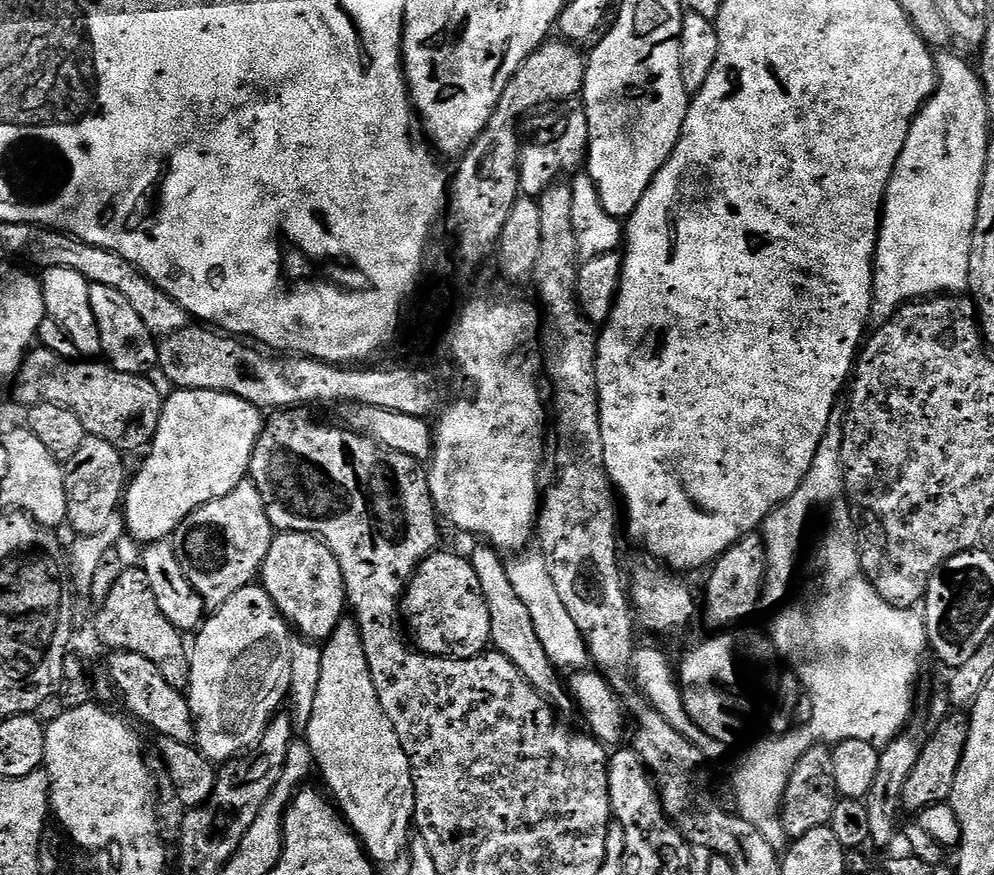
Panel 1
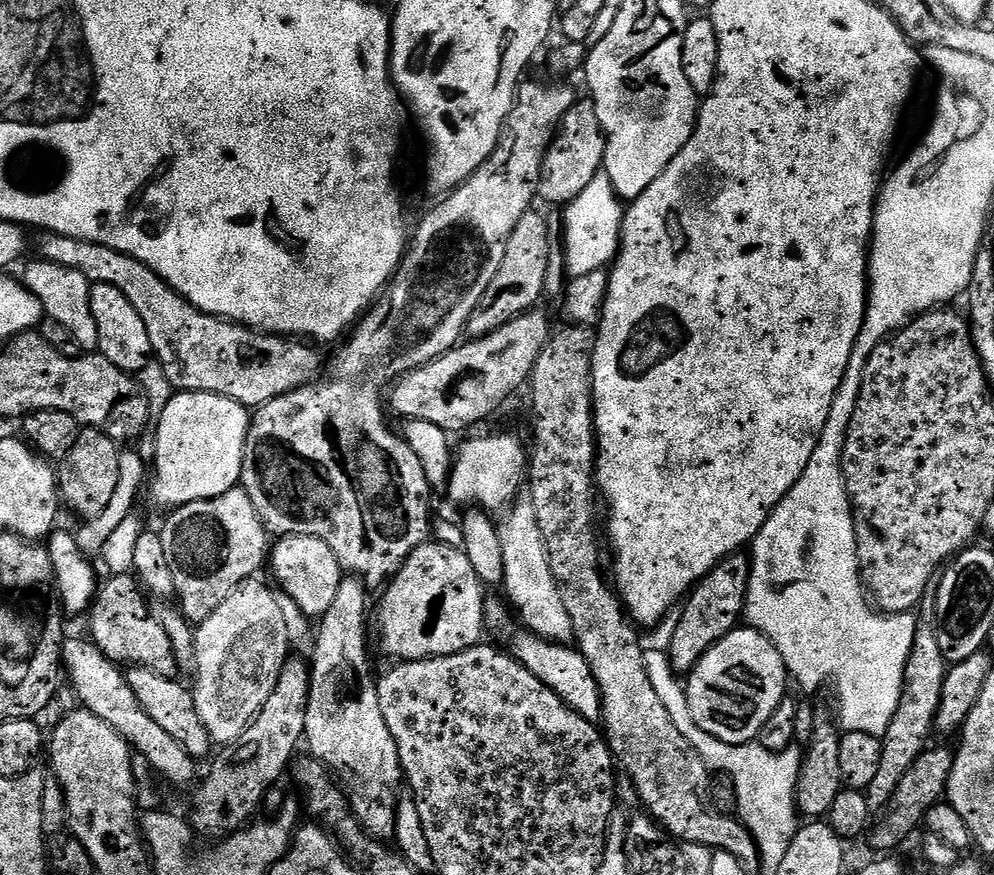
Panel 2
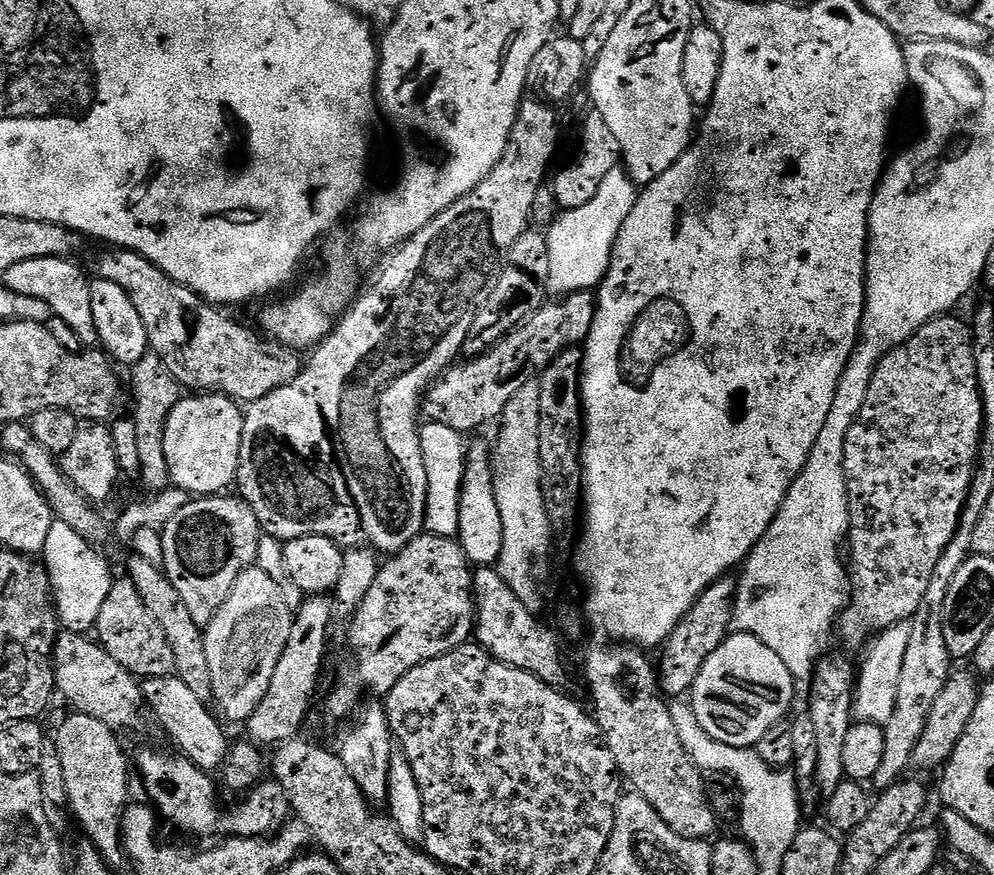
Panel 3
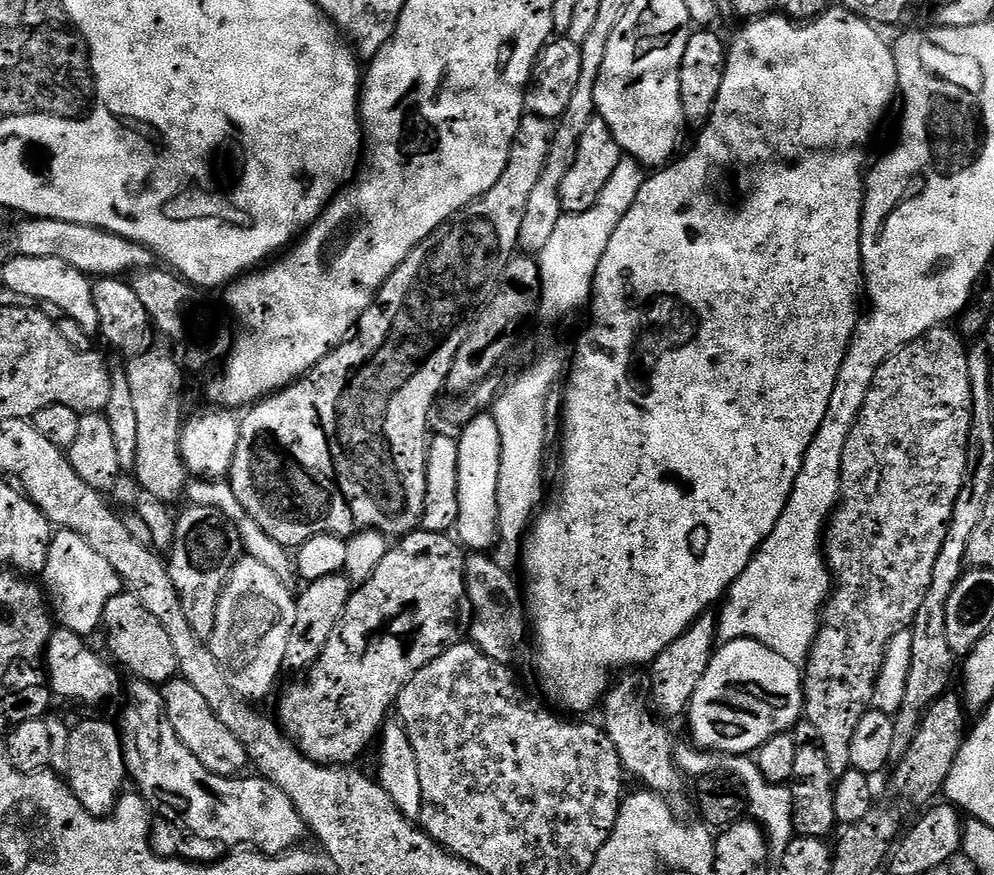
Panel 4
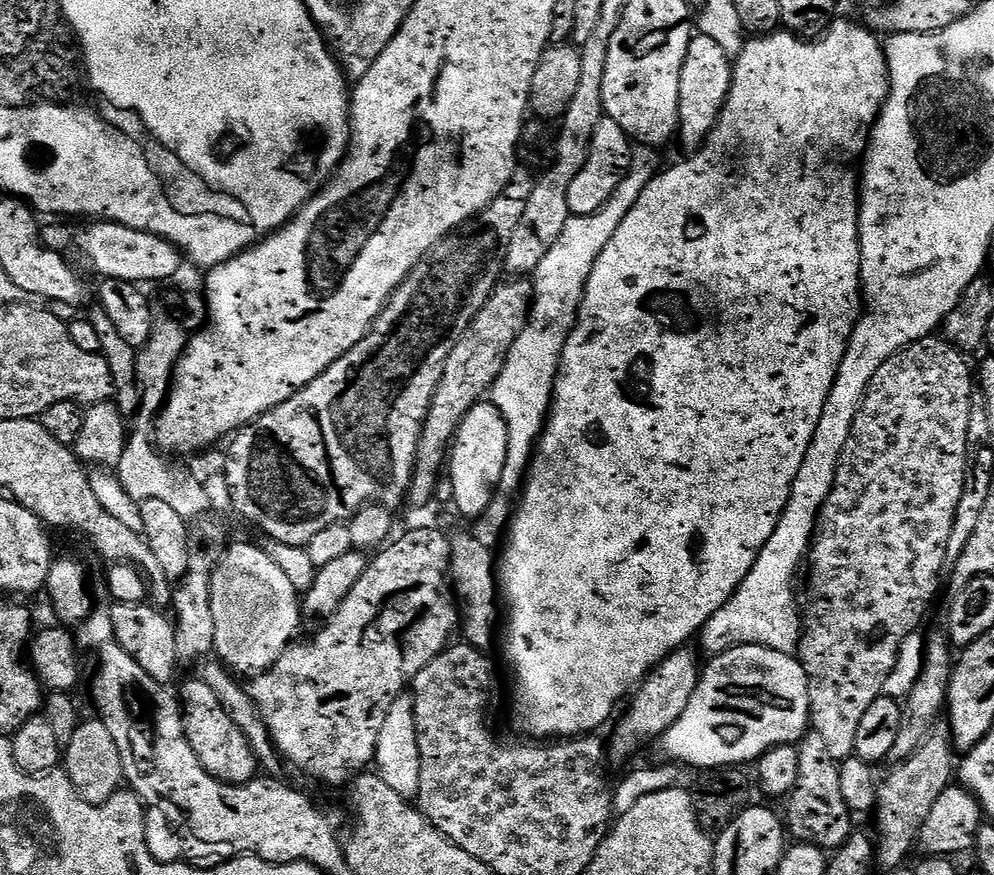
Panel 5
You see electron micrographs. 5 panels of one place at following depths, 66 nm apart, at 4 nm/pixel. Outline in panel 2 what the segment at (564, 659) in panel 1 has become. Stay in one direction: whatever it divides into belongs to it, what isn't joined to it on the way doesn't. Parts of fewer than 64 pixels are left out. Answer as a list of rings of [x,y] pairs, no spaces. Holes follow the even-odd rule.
[[[520,498],[511,505],[508,518],[499,525],[499,538],[502,544],[502,559],[504,559],[503,589],[506,588],[507,599],[517,612],[521,623],[533,633],[551,640],[555,643],[571,643],[575,636],[573,634],[573,623],[566,611],[565,603],[562,602],[561,590],[553,571],[550,570],[549,555],[546,553],[546,542],[544,533],[538,522],[538,514],[531,499]]]

